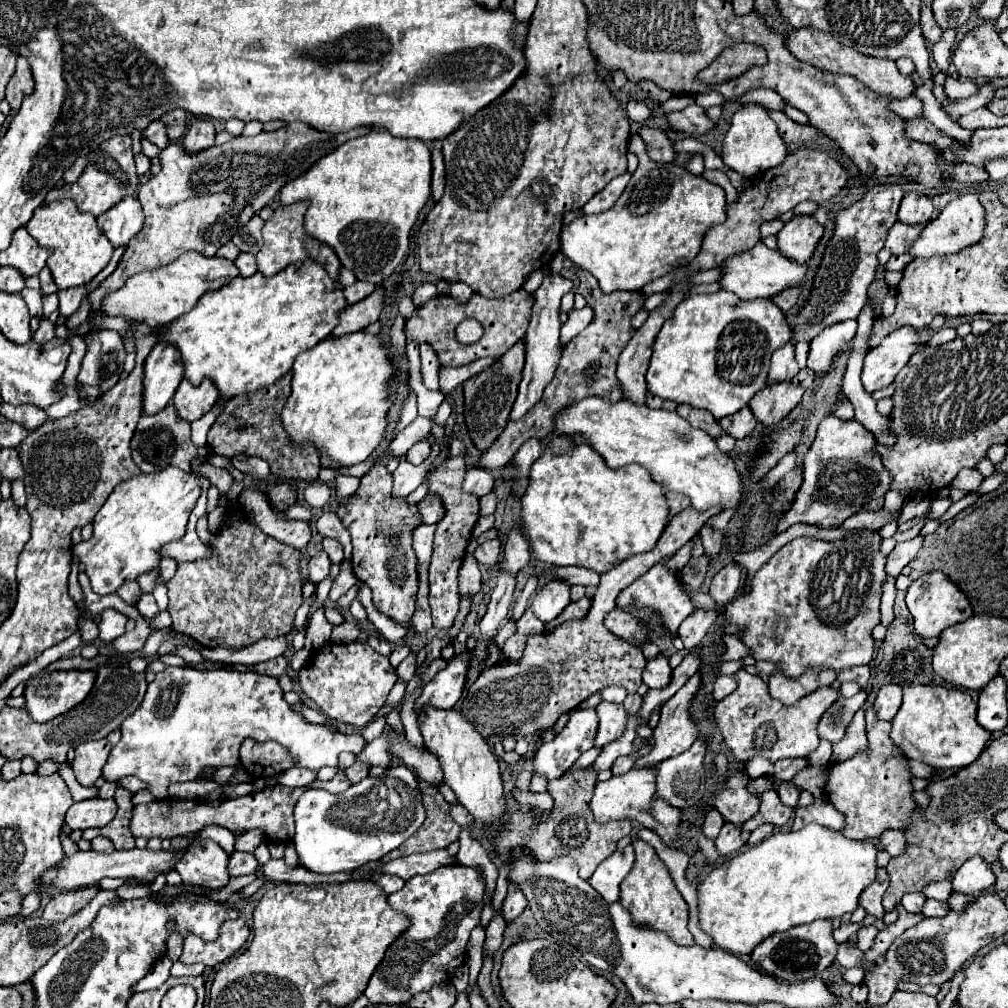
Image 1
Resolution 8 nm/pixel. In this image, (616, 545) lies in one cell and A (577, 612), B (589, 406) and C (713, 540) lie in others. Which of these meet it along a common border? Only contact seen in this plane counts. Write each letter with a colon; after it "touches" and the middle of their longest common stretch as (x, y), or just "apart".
A: apart
B: touches (625, 465)
C: apart

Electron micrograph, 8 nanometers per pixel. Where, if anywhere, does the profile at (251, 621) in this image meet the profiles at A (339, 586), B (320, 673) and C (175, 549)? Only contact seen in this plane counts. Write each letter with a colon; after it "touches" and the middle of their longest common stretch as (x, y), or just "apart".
A: apart
B: apart
C: touches (201, 559)

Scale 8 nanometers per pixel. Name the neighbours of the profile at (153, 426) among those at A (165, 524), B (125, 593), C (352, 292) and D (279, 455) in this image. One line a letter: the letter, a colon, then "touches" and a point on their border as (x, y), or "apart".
A: touches (166, 467)
B: apart
C: apart
D: touches (210, 448)

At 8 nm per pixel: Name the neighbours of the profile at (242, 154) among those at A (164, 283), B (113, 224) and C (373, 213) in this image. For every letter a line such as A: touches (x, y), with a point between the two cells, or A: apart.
A: touches (149, 270)
B: touches (143, 222)
C: touches (322, 157)

